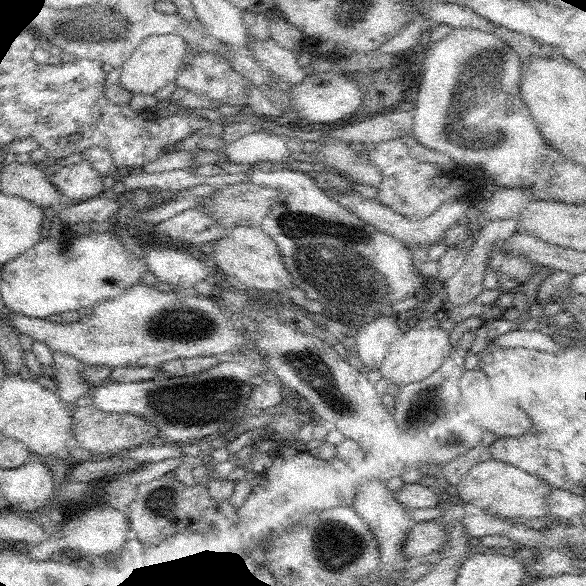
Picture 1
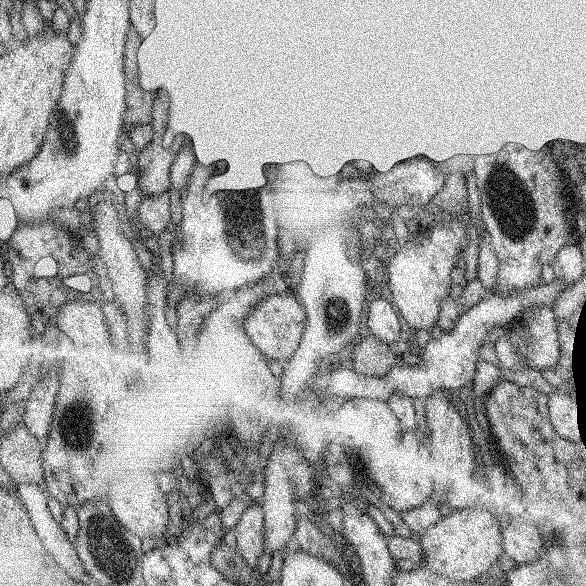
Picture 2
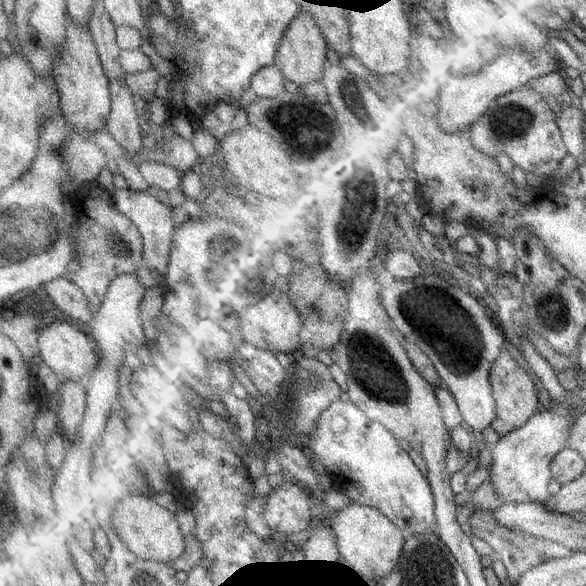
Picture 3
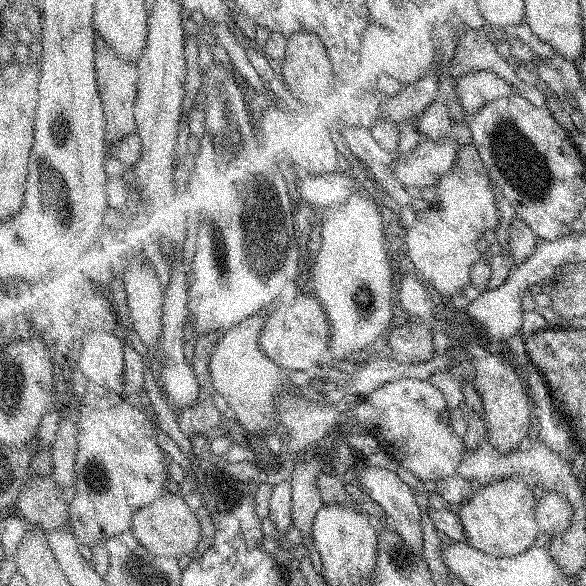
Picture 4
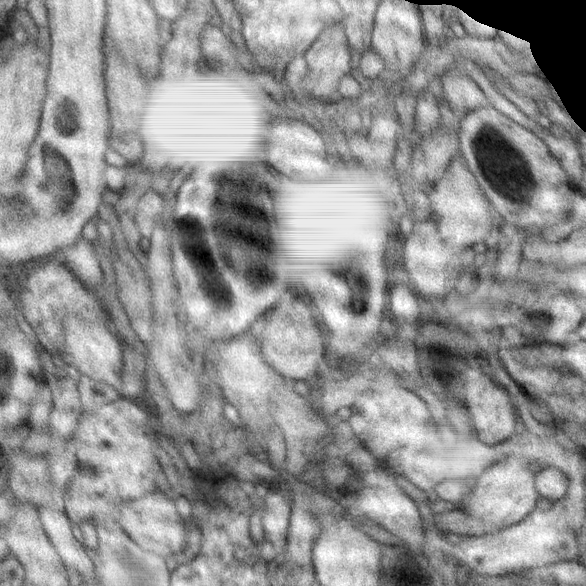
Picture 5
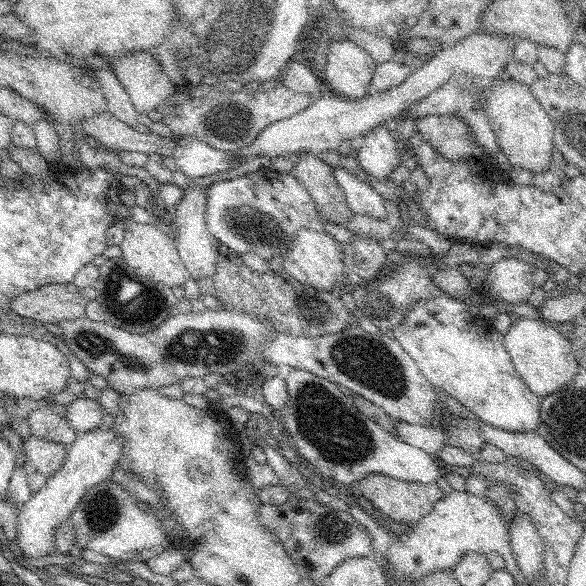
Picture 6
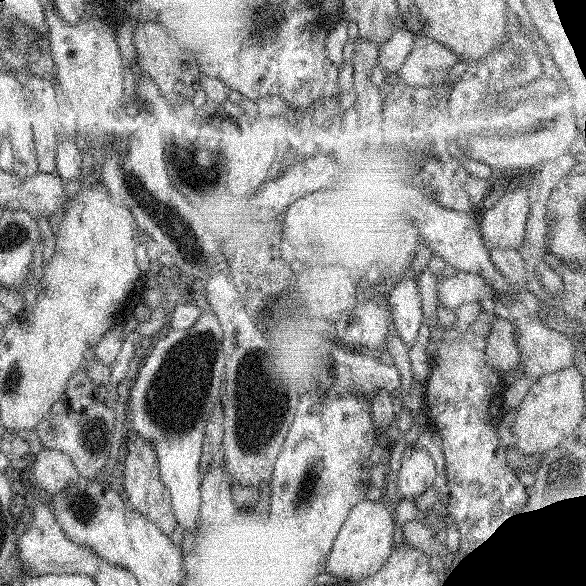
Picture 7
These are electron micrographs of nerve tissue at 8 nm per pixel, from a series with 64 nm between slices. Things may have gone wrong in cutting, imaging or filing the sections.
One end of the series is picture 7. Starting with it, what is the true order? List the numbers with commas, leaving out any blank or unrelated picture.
7, 6, 3, 1, 5, 4, 2

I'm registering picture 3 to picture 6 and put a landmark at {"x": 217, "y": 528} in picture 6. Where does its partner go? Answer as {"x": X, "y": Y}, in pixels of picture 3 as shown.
{"x": 534, "y": 209}

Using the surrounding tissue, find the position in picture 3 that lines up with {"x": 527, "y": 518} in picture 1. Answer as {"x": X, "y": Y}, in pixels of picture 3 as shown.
{"x": 404, "y": 8}

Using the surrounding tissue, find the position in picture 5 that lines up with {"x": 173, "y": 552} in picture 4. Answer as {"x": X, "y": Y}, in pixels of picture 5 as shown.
{"x": 162, "y": 551}

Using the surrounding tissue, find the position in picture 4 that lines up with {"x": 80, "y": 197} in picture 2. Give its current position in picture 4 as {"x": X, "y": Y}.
{"x": 78, "y": 245}

